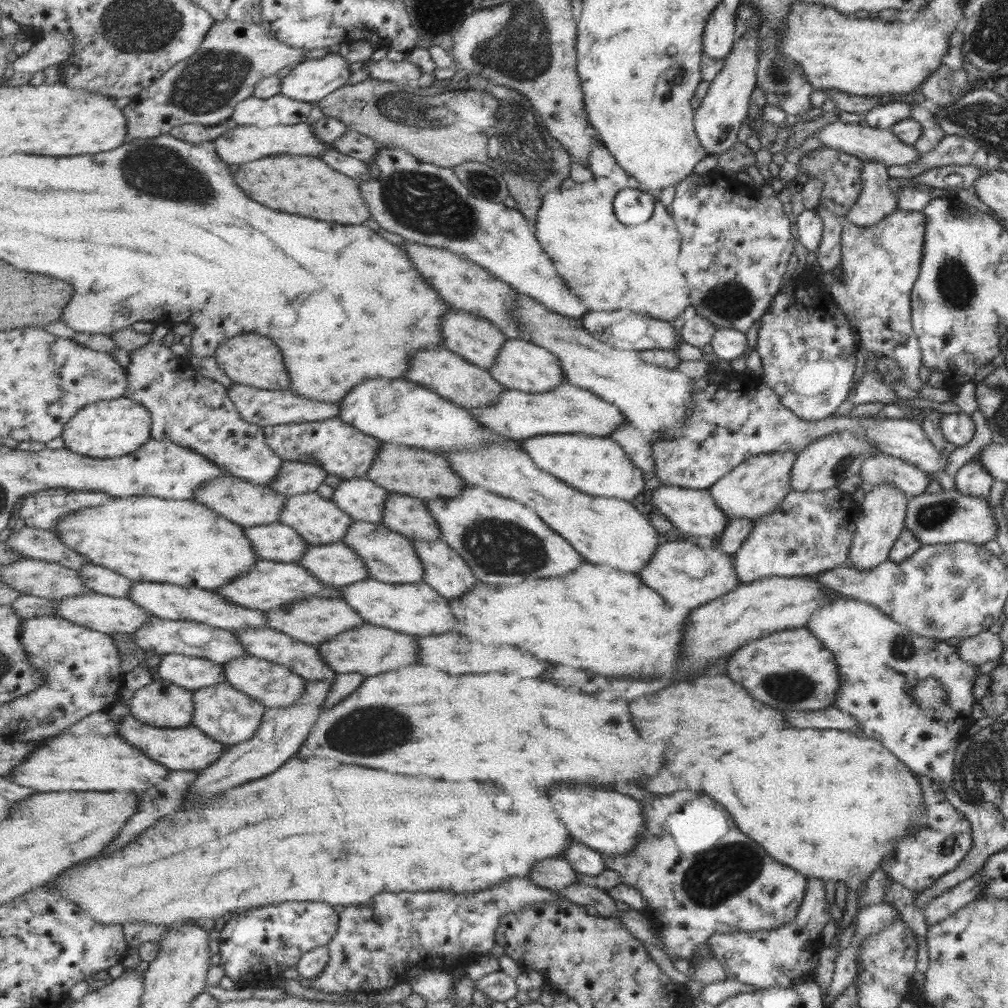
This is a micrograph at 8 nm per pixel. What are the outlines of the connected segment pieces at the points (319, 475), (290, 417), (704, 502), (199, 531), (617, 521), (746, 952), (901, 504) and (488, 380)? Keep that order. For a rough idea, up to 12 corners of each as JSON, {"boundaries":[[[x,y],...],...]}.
{"boundaries":[[[284,461],[270,488],[288,497],[313,493],[329,473],[317,463]],[[229,387],[241,417],[262,427],[341,416],[338,402],[293,389]],[[662,485],[654,507],[687,538],[717,542],[728,518],[707,489]],[[117,497],[57,535],[135,582],[214,590],[262,560],[197,500]],[[515,442],[443,452],[468,486],[536,511],[591,564],[637,575],[657,528]],[[824,883],[771,930],[713,933],[727,979],[753,989],[806,983],[829,920]],[[894,484],[864,492],[846,566],[888,558],[908,498]],[[447,347],[421,350],[403,378],[467,409],[508,390]]]}

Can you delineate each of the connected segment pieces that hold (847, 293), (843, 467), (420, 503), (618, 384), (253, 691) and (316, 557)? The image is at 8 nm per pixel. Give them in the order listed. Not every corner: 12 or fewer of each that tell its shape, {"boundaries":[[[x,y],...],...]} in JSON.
{"boundaries":[[[925,215],[878,226],[841,216],[844,290],[831,300],[857,343],[851,400],[868,355],[919,390],[909,294]],[[849,431],[797,452],[791,489],[837,487],[880,453]],[[391,494],[381,524],[413,541],[442,541],[426,502]],[[519,294],[529,340],[645,438],[689,420],[693,379]],[[251,654],[223,666],[227,681],[271,709],[293,706],[308,682]],[[344,544],[311,546],[299,562],[325,585],[371,579]]]}

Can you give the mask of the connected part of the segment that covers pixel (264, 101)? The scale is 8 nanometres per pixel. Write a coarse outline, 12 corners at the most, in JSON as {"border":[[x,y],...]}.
{"border":[[283,93],[247,98],[232,119],[266,129],[306,123],[313,103]]}

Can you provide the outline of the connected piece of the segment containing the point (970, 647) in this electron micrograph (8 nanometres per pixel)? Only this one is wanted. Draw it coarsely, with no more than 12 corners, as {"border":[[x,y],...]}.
{"border":[[981,631],[954,641],[959,657],[979,665],[1004,651],[997,633]]}

